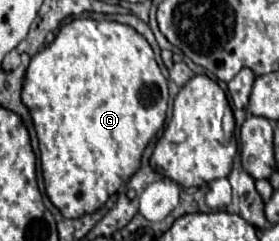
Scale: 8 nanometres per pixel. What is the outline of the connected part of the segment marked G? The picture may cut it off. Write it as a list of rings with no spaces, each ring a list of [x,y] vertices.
[[[89,17],[83,19],[73,19],[71,23],[63,25],[61,31],[57,33],[55,41],[47,47],[43,47],[33,61],[29,63],[29,69],[25,73],[25,81],[23,81],[23,93],[21,99],[25,103],[25,107],[31,113],[33,119],[33,127],[39,139],[39,153],[41,153],[41,169],[43,169],[43,181],[45,181],[45,191],[47,197],[51,199],[51,203],[69,219],[77,219],[89,213],[95,213],[97,209],[101,209],[107,199],[111,195],[117,193],[117,189],[121,187],[121,183],[125,183],[137,169],[139,169],[139,159],[143,155],[143,149],[147,147],[147,143],[157,135],[157,131],[163,127],[165,123],[165,115],[167,115],[167,79],[163,77],[153,49],[149,47],[149,43],[145,41],[145,37],[141,37],[133,27],[117,23],[117,21],[95,21]]]

